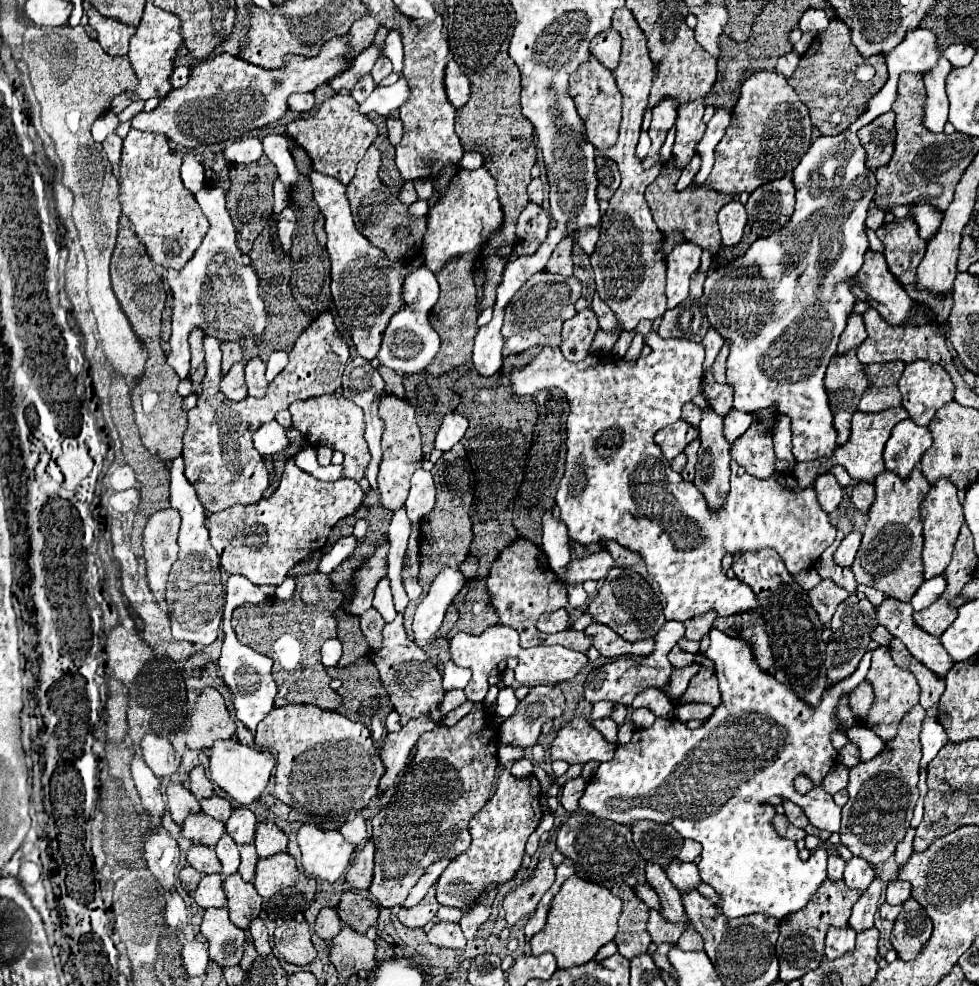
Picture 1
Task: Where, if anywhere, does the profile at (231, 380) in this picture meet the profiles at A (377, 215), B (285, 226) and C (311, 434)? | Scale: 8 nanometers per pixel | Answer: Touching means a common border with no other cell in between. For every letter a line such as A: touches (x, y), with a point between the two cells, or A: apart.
A: apart
B: apart
C: apart

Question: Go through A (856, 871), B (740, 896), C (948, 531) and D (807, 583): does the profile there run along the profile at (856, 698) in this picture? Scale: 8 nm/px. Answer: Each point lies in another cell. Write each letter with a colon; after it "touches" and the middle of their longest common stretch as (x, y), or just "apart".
A: apart
B: touches (857, 687)
C: apart
D: apart

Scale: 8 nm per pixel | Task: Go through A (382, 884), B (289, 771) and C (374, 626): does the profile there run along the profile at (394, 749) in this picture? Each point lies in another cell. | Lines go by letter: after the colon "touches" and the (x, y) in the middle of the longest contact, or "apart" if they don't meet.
A: touches (422, 734)
B: touches (383, 771)
C: apart

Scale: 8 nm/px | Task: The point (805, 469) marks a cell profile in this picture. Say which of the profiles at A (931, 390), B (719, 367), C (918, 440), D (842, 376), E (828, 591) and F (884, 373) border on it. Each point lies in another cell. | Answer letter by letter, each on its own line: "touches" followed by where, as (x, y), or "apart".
A: touches (906, 410)
B: apart
C: touches (887, 441)
D: touches (850, 429)
E: apart
F: touches (880, 410)

